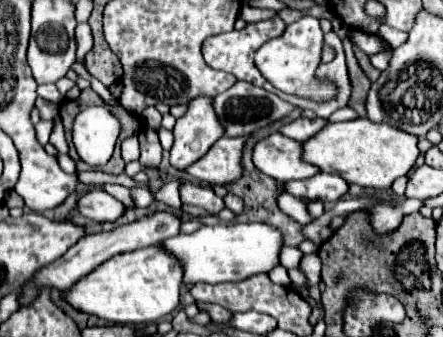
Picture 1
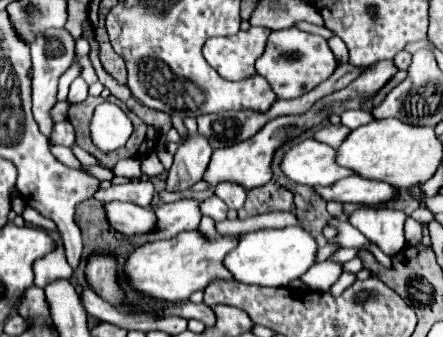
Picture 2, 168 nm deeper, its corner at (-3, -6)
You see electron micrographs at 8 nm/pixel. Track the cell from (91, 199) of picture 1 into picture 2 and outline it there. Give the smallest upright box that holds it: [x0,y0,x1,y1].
[105,202,157,236]

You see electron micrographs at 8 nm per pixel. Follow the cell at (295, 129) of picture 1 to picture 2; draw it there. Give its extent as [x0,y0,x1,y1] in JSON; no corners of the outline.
[315,124,351,148]

